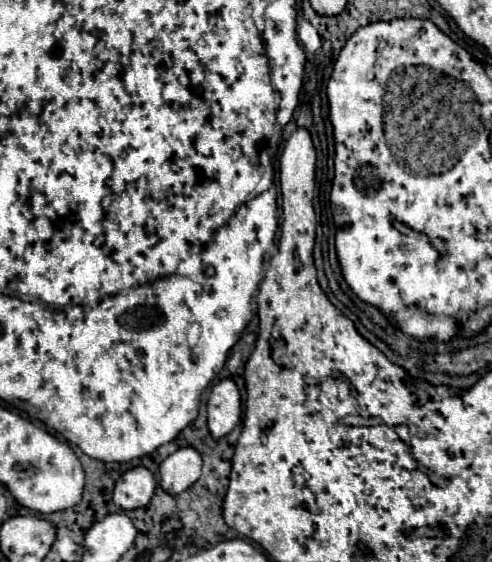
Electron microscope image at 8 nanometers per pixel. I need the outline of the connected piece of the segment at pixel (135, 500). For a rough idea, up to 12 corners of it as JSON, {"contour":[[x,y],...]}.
{"contour":[[146,467],[128,469],[116,481],[114,505],[146,507],[156,489]]}

